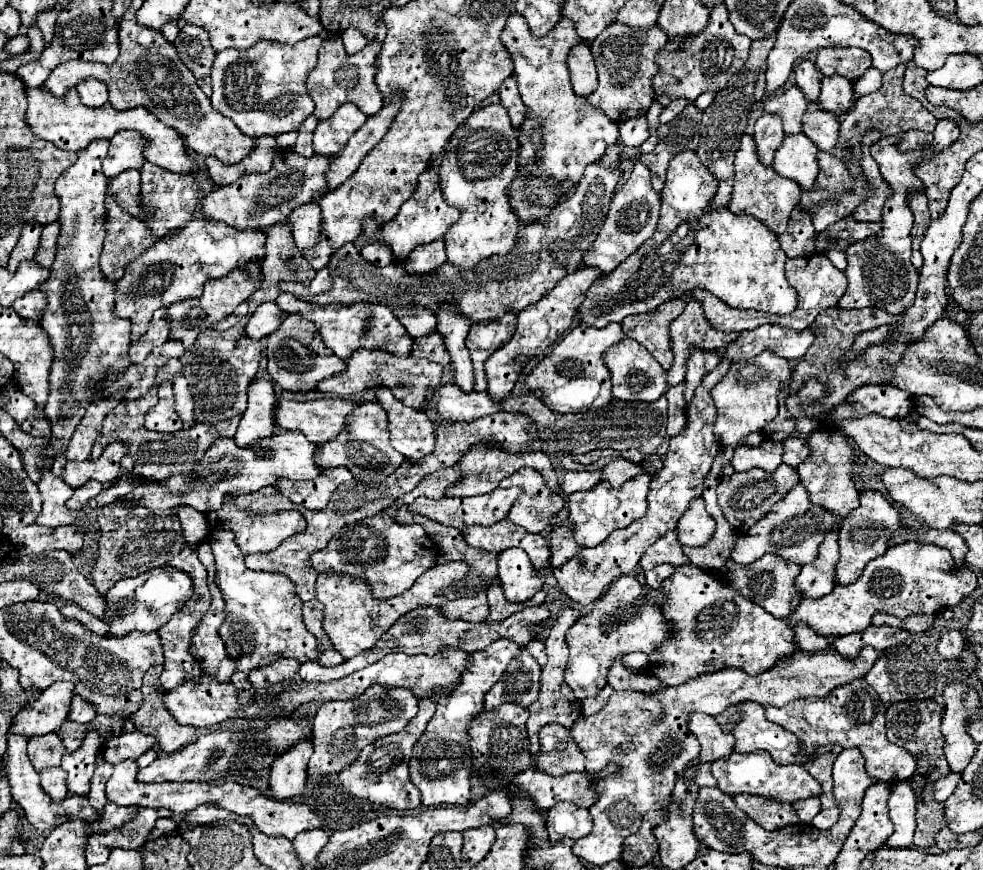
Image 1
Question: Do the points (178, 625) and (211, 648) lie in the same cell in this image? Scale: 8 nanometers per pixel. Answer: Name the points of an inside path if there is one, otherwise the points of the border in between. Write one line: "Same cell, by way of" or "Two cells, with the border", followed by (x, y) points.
Two cells, with the border (212, 601), (210, 612), (207, 612), (207, 615), (201, 620), (194, 637), (193, 653), (196, 659), (200, 661), (200, 669), (203, 674)

